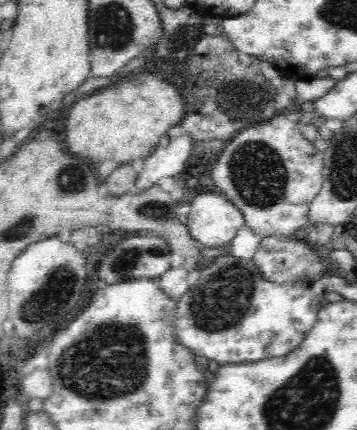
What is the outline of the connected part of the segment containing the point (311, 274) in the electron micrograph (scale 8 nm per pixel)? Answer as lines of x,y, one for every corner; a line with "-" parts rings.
269,236
260,244
253,256
254,267
262,273
262,279
270,283
316,283
324,278
323,265
316,251
311,249
301,236

